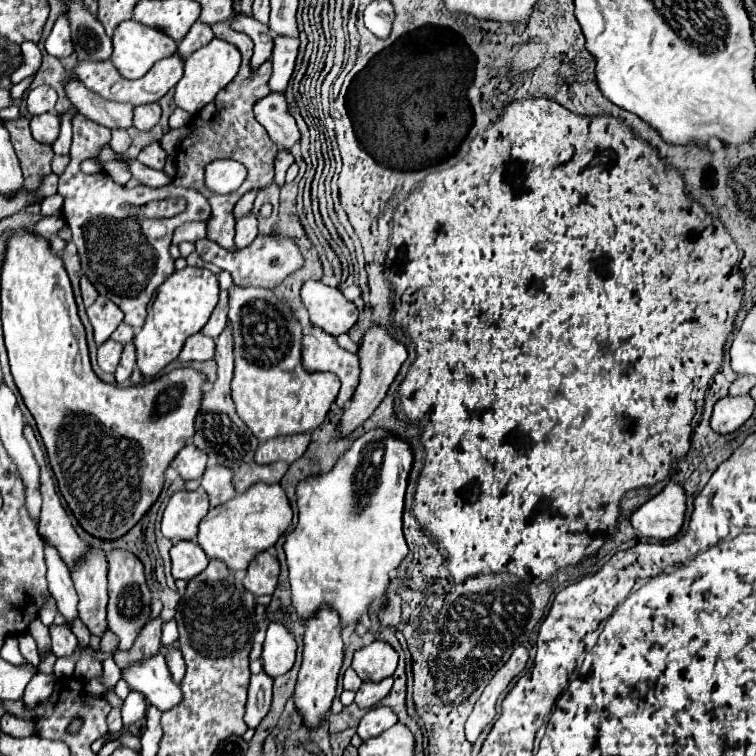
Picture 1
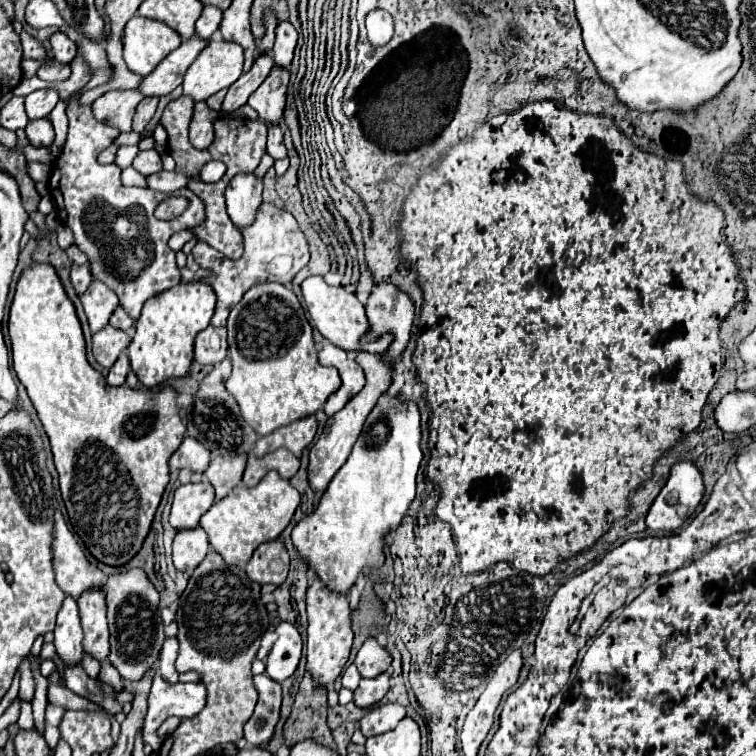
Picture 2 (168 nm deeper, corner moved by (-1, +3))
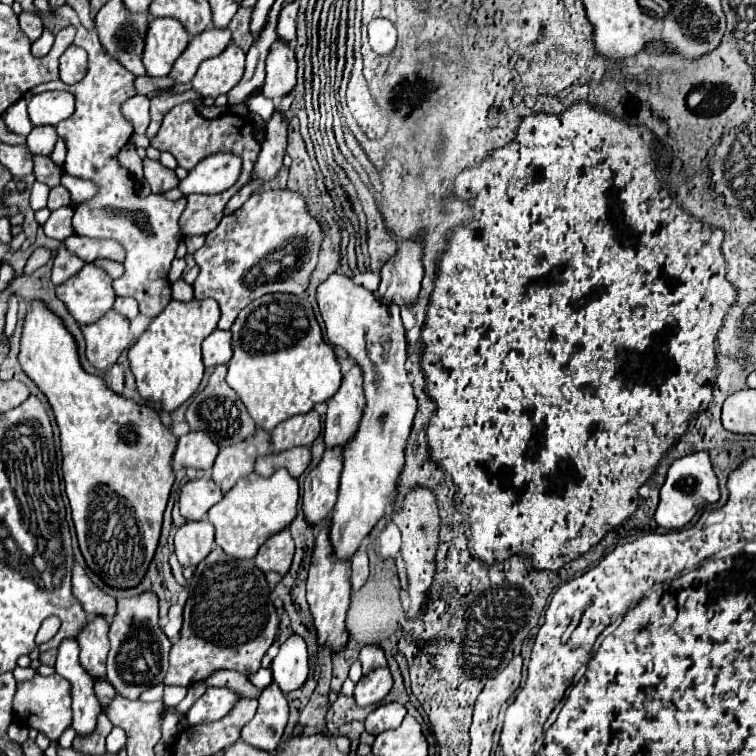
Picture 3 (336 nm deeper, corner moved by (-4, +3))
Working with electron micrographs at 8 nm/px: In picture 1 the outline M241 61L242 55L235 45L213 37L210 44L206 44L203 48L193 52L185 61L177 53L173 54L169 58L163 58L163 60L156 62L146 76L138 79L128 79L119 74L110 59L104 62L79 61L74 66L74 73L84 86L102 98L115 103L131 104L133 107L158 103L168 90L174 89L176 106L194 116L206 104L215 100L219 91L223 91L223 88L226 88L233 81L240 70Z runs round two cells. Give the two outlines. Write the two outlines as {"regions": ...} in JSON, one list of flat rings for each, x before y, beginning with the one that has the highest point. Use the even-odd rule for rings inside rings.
{"regions":[[[216,37,210,44,199,48,184,61,184,74,174,87,174,102,178,108,186,110,192,116,210,104,219,91,223,91,227,85,237,76,241,67,242,55,239,49,226,40]],[[177,53,173,54,169,58,163,58,163,60,156,62,146,76,138,79,128,79,119,74,110,59,104,62,79,61,74,66,74,73,79,78,78,80,83,82,84,86,99,94,102,98,115,103,126,103,137,107,144,104,158,103,159,99,165,96,168,90,174,89,184,74,184,61]]]}

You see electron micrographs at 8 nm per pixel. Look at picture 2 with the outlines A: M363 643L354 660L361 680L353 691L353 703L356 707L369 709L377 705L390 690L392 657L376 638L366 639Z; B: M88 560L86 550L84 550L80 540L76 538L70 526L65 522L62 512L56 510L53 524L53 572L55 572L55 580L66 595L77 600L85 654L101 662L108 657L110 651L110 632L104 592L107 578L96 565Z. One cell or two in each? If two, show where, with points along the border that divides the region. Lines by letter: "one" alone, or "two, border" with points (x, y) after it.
A: two, border (388, 671), (384, 671), (377, 676), (361, 678)
B: two, border (103, 591), (100, 588), (86, 590), (78, 600)

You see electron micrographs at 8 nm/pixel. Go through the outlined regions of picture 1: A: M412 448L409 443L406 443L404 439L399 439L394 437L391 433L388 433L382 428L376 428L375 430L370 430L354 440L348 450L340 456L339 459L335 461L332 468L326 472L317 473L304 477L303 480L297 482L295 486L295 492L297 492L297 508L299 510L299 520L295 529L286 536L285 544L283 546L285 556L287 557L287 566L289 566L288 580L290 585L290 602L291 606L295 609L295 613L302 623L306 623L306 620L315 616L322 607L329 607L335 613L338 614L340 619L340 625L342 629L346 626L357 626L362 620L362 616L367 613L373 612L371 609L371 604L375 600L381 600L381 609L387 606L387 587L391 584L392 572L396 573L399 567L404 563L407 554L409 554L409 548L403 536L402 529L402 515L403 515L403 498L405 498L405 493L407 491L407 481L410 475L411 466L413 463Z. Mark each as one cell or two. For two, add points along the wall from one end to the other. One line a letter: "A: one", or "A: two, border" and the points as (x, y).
A: one

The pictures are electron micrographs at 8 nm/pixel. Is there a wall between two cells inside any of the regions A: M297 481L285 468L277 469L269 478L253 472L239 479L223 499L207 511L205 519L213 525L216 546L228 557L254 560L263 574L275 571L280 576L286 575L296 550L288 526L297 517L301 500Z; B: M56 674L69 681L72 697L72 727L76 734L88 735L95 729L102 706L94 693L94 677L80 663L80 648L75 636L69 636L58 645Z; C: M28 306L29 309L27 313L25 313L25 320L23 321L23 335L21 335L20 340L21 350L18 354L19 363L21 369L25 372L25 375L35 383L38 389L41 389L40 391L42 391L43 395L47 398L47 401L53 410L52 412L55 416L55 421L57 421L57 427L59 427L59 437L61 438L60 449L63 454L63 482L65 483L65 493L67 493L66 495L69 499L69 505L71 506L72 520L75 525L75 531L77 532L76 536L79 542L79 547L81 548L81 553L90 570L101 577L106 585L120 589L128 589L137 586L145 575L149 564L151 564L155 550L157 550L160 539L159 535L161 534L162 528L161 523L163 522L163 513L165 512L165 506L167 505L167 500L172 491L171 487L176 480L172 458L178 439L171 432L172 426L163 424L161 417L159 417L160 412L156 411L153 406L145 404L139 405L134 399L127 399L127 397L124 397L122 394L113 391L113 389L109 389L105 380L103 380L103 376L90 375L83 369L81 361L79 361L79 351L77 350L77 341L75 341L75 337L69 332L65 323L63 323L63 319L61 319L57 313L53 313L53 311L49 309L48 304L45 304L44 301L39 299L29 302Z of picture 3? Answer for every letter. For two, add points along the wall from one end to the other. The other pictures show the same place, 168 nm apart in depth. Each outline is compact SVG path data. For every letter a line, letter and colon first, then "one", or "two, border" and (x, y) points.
A: two, border (287, 528), (283, 528), (273, 534), (257, 550), (254, 559)
B: one
C: one

